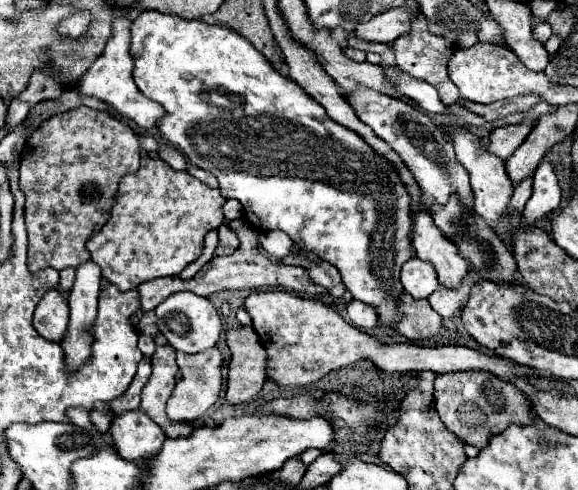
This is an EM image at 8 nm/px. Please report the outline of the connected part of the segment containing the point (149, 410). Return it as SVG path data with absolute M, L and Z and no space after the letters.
M158 346L152 354L152 376L142 390L140 408L164 430L168 438L182 438L192 432L192 426L178 426L166 418L166 402L176 384L176 350L172 346Z

